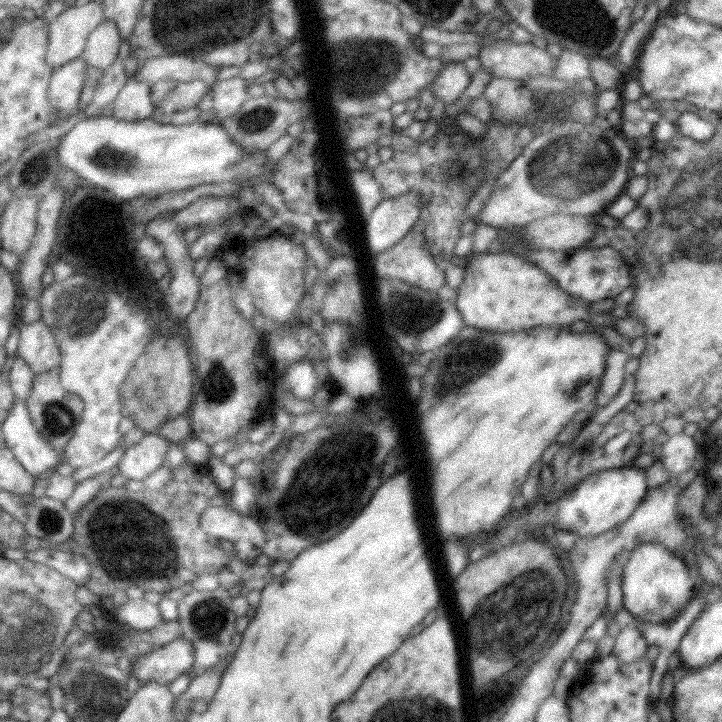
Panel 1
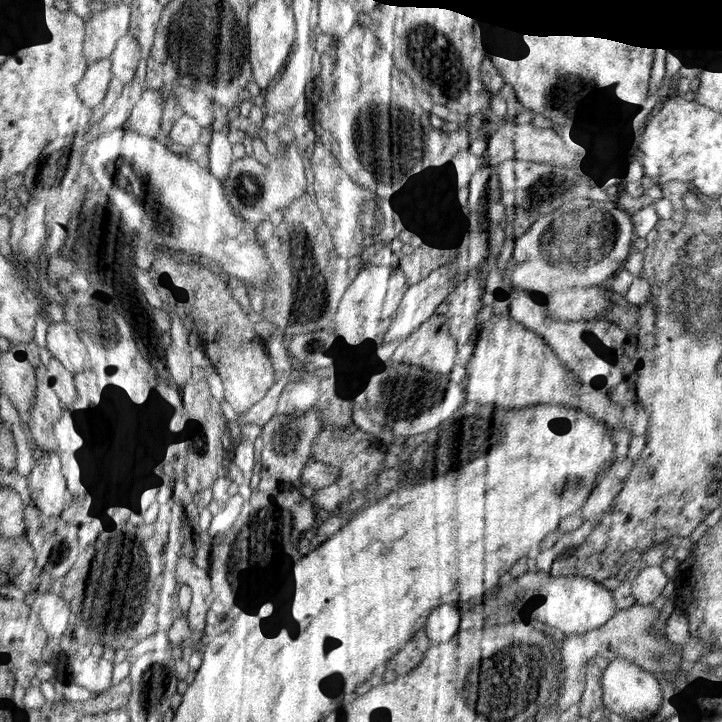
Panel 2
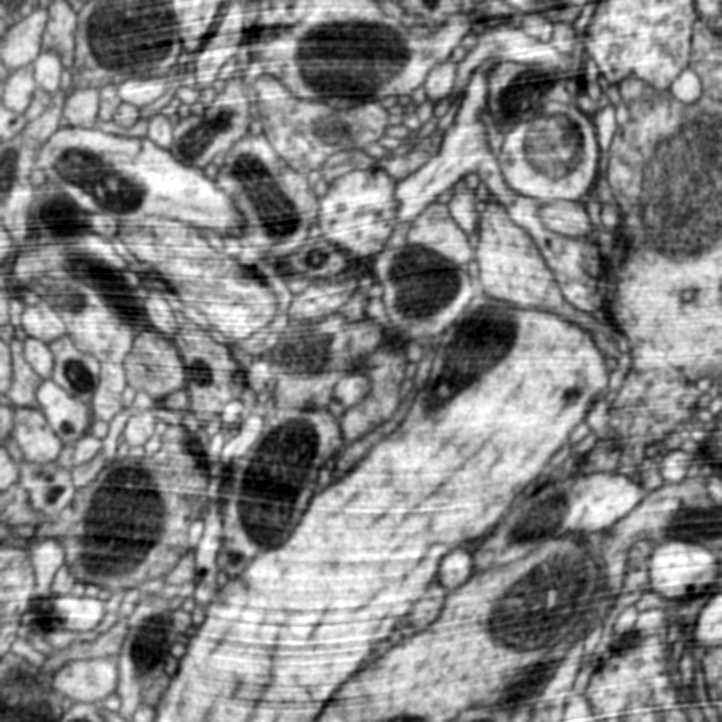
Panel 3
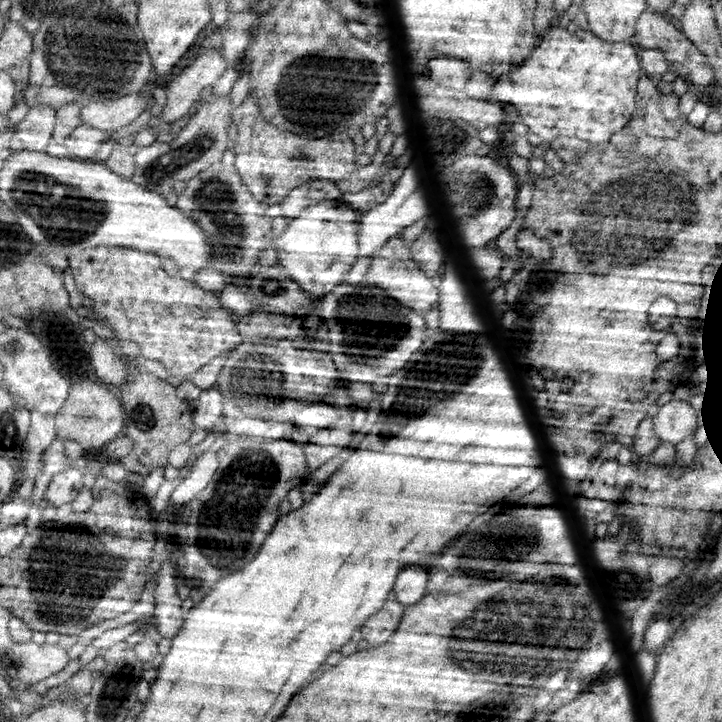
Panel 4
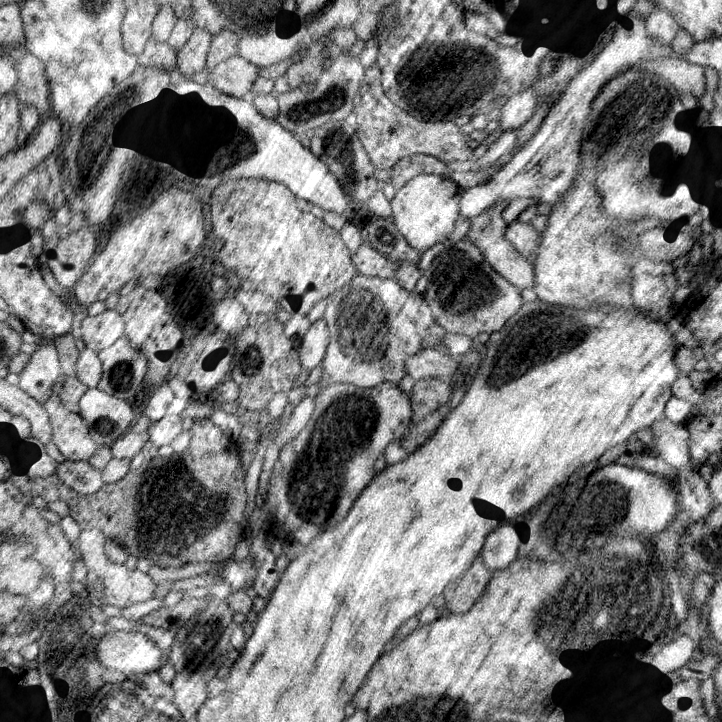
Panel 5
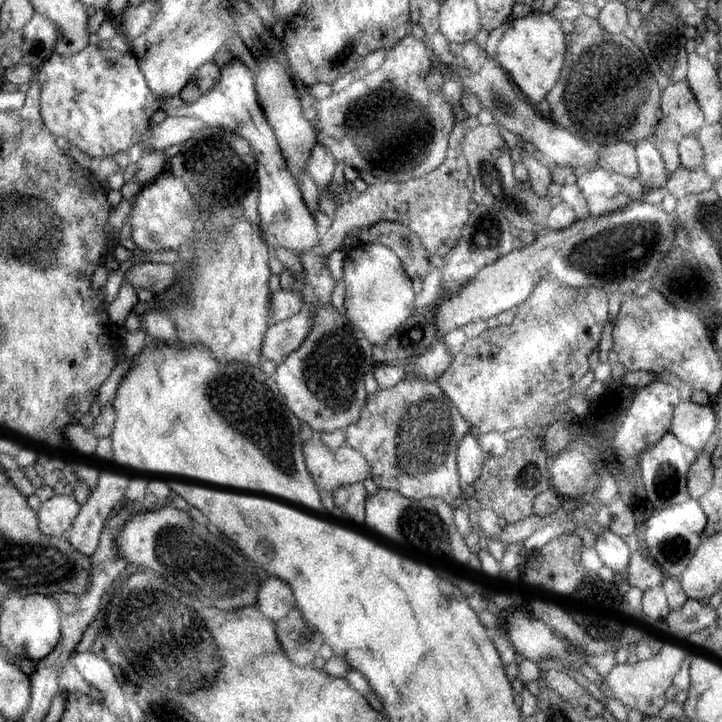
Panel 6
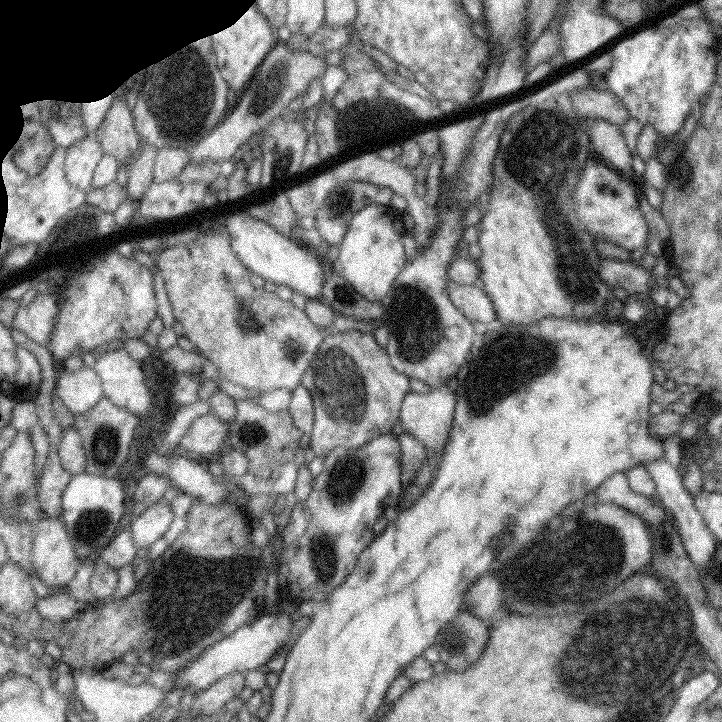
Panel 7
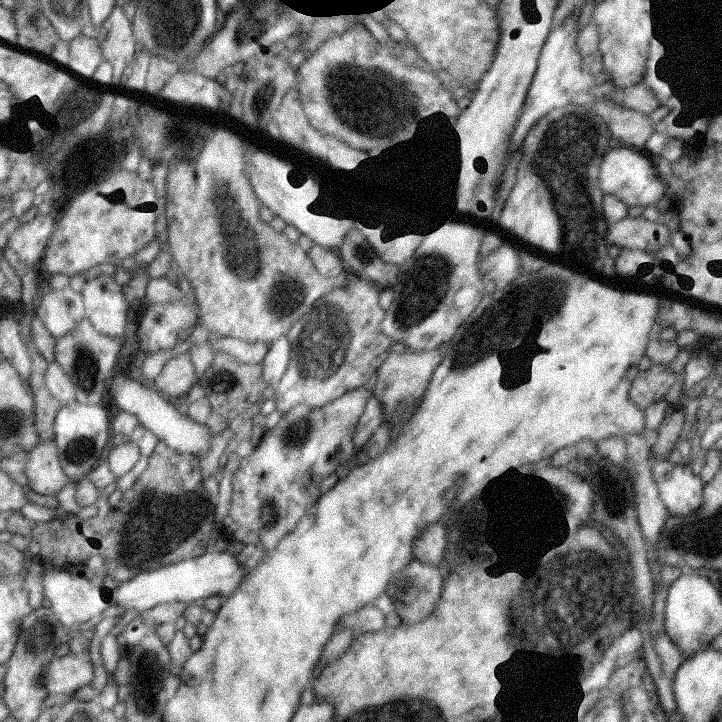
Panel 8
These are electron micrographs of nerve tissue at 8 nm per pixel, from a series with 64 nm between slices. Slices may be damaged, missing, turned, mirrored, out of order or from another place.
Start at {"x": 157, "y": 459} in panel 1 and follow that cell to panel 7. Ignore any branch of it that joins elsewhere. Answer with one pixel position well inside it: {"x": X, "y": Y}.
{"x": 149, "y": 527}

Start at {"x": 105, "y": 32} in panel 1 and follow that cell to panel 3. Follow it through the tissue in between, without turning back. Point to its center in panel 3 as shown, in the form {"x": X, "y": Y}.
{"x": 48, "y": 67}

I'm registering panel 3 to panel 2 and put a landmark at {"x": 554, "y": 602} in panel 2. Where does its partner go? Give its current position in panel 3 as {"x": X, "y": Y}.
{"x": 576, "y": 507}

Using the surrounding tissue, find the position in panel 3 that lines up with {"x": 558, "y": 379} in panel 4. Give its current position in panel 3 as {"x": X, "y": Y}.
{"x": 644, "y": 342}

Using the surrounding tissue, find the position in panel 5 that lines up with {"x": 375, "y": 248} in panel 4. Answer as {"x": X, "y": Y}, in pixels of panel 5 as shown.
{"x": 472, "y": 219}

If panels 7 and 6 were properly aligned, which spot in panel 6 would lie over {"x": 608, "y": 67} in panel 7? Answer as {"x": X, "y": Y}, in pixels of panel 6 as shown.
{"x": 150, "y": 102}

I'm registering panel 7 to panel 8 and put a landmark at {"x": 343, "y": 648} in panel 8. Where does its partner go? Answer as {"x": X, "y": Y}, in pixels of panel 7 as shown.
{"x": 394, "y": 698}

